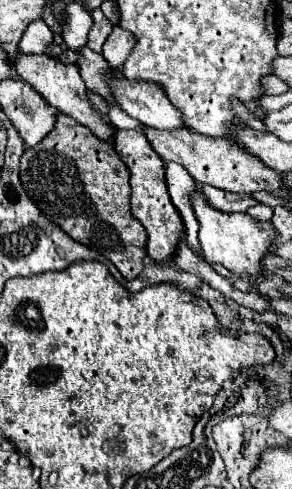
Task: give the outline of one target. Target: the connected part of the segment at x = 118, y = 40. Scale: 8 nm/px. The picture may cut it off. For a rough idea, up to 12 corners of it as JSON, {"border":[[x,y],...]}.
{"border":[[116,25],[104,43],[104,59],[120,69],[136,37]]}

